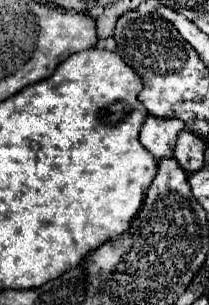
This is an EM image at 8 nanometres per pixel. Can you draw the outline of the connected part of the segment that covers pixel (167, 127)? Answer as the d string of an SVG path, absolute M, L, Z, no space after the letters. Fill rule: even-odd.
M149 116L141 130L141 144L155 156L155 160L161 162L173 156L177 136L183 130L185 124L181 120L155 120Z

